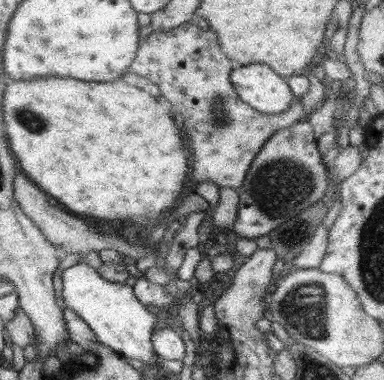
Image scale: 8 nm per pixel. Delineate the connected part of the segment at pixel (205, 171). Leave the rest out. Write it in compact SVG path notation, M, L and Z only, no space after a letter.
M194 19L168 31L154 30L147 38L141 39L129 68L130 71L157 85L160 94L171 102L179 114L182 114L184 118L182 134L185 136L189 152L193 155L193 165L190 165L193 172L189 173L189 178L196 184L212 182L219 188L241 189L250 164L265 142L278 130L289 128L297 121L303 120L305 116L303 104L299 98L295 98L285 112L272 115L266 115L249 106L239 98L231 84L230 74L235 65L229 57L223 54L217 33L211 28L202 30Z

